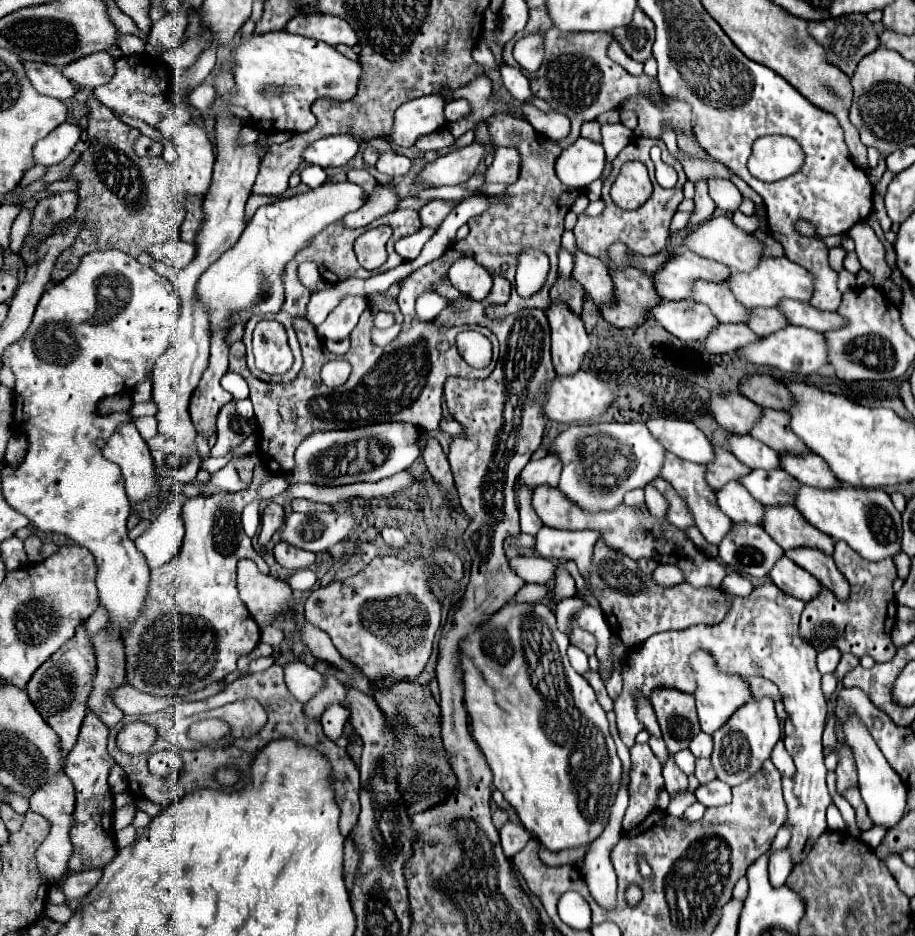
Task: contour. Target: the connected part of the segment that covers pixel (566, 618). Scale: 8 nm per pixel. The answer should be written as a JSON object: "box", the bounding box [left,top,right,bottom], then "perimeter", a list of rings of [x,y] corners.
{"box":[556,597,586,637],"perimeter":[[[572,597],[572,599],[562,599],[558,601],[556,605],[556,623],[558,623],[558,629],[570,637],[570,617],[582,609],[586,603],[580,599],[580,597]]]}

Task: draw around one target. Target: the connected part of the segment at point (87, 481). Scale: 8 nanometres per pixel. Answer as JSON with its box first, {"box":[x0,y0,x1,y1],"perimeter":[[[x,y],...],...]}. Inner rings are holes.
{"box":[2,251,180,641],"perimeter":[[[96,251],[96,253],[88,253],[88,255],[84,255],[84,259],[80,259],[80,265],[78,265],[78,269],[72,273],[72,275],[68,275],[64,281],[60,281],[60,283],[56,283],[56,285],[52,285],[44,295],[42,295],[42,299],[38,301],[38,307],[36,307],[36,313],[34,313],[34,319],[32,319],[32,323],[30,323],[30,327],[26,329],[26,333],[16,341],[16,343],[12,343],[6,351],[4,351],[4,365],[8,365],[12,371],[14,371],[14,377],[16,377],[16,387],[14,387],[14,425],[18,427],[18,431],[20,433],[24,433],[26,437],[28,437],[28,453],[26,453],[26,457],[24,457],[24,461],[16,467],[16,469],[12,469],[12,467],[4,467],[2,469],[2,493],[4,493],[4,499],[6,499],[6,503],[12,507],[12,509],[16,509],[18,513],[22,513],[22,515],[26,515],[28,519],[30,519],[30,523],[36,527],[36,529],[40,529],[40,531],[46,531],[46,533],[60,533],[60,535],[66,535],[68,539],[72,539],[74,543],[78,543],[78,545],[82,545],[82,547],[86,547],[94,557],[96,557],[96,589],[98,589],[98,605],[100,607],[104,607],[106,609],[106,613],[108,613],[108,623],[106,623],[106,627],[102,629],[108,637],[116,637],[116,639],[120,639],[120,641],[126,641],[128,639],[128,631],[132,629],[132,623],[136,623],[136,619],[138,619],[138,615],[142,615],[144,613],[144,607],[146,607],[146,599],[148,599],[148,585],[150,585],[150,569],[148,569],[148,565],[146,565],[146,561],[144,561],[144,555],[136,549],[136,545],[134,545],[134,541],[128,537],[128,529],[126,529],[126,521],[128,521],[128,515],[130,515],[130,501],[128,501],[128,497],[126,497],[126,491],[124,491],[124,477],[120,475],[120,467],[116,467],[116,463],[112,463],[112,461],[108,461],[108,459],[104,459],[104,455],[102,455],[102,451],[96,447],[96,439],[104,439],[104,437],[110,437],[124,421],[132,421],[132,415],[130,413],[116,413],[116,415],[96,415],[96,403],[100,401],[100,399],[104,399],[104,397],[108,397],[108,395],[116,395],[120,393],[129,393],[129,392],[121,392],[124,390],[132,390],[135,385],[138,385],[140,381],[144,381],[144,379],[148,379],[150,377],[150,373],[152,373],[152,367],[154,367],[154,361],[156,361],[156,357],[168,347],[168,343],[170,343],[170,339],[172,339],[172,333],[174,333],[174,327],[176,327],[176,321],[178,321],[178,317],[180,317],[180,299],[178,299],[178,293],[176,293],[176,287],[166,279],[166,277],[162,277],[162,275],[158,275],[152,267],[146,267],[146,265],[140,265],[134,257],[130,257],[128,253],[124,253],[124,251]]]}

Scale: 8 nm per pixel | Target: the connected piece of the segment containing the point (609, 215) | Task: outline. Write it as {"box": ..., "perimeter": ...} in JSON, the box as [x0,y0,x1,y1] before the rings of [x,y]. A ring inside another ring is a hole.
{"box":[574,137,686,259],"perimeter":[[[634,137],[634,139],[630,141],[630,145],[624,147],[624,149],[618,153],[618,157],[614,159],[612,165],[614,165],[614,167],[612,167],[608,178],[603,182],[601,190],[601,199],[606,201],[606,211],[604,211],[600,217],[588,217],[588,215],[584,215],[584,213],[578,215],[578,223],[576,223],[576,227],[574,227],[576,243],[580,245],[582,251],[586,251],[588,255],[594,255],[594,257],[598,257],[598,259],[606,259],[608,249],[610,249],[610,245],[614,245],[614,243],[624,243],[632,255],[656,255],[656,253],[660,253],[660,251],[666,247],[666,241],[668,241],[668,235],[670,235],[668,227],[670,227],[672,215],[676,213],[676,209],[678,209],[678,205],[680,205],[680,201],[682,201],[682,185],[684,185],[684,181],[686,181],[686,175],[684,175],[682,165],[668,153],[668,149],[666,149],[666,145],[664,145],[662,139],[646,139],[646,137]],[[652,145],[660,145],[660,147],[662,147],[662,161],[668,163],[668,165],[672,165],[672,167],[678,171],[678,183],[676,183],[676,187],[664,189],[664,187],[660,187],[660,185],[656,183],[656,179],[654,179],[654,163],[652,163],[652,159],[650,159],[650,147],[652,147]],[[626,161],[642,161],[642,163],[648,167],[648,171],[650,171],[650,181],[652,181],[652,185],[654,185],[652,197],[650,197],[644,205],[640,205],[638,209],[634,209],[634,211],[624,211],[624,209],[620,209],[620,207],[612,201],[612,197],[610,196],[611,186],[620,172],[622,163],[626,163]]]}

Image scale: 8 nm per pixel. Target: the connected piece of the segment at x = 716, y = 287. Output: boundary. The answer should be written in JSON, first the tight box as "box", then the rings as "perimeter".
{"box":[692,279,748,323],"perimeter":[[[698,279],[692,289],[692,299],[710,307],[720,323],[742,323],[748,309],[734,299],[724,283],[708,283]]]}

